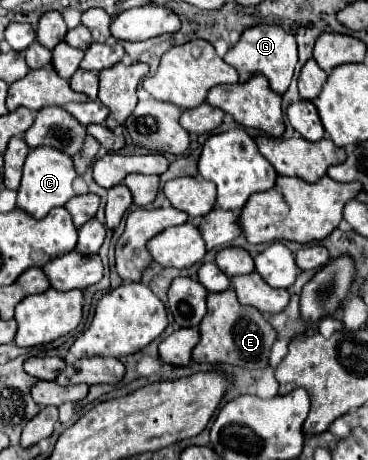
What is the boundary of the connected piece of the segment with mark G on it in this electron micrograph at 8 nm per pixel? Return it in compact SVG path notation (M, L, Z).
M253 26L241 34L241 40L225 54L223 58L229 66L239 72L239 82L247 82L255 74L269 78L271 88L277 94L283 94L289 88L289 82L297 64L297 42L295 38L277 26Z

